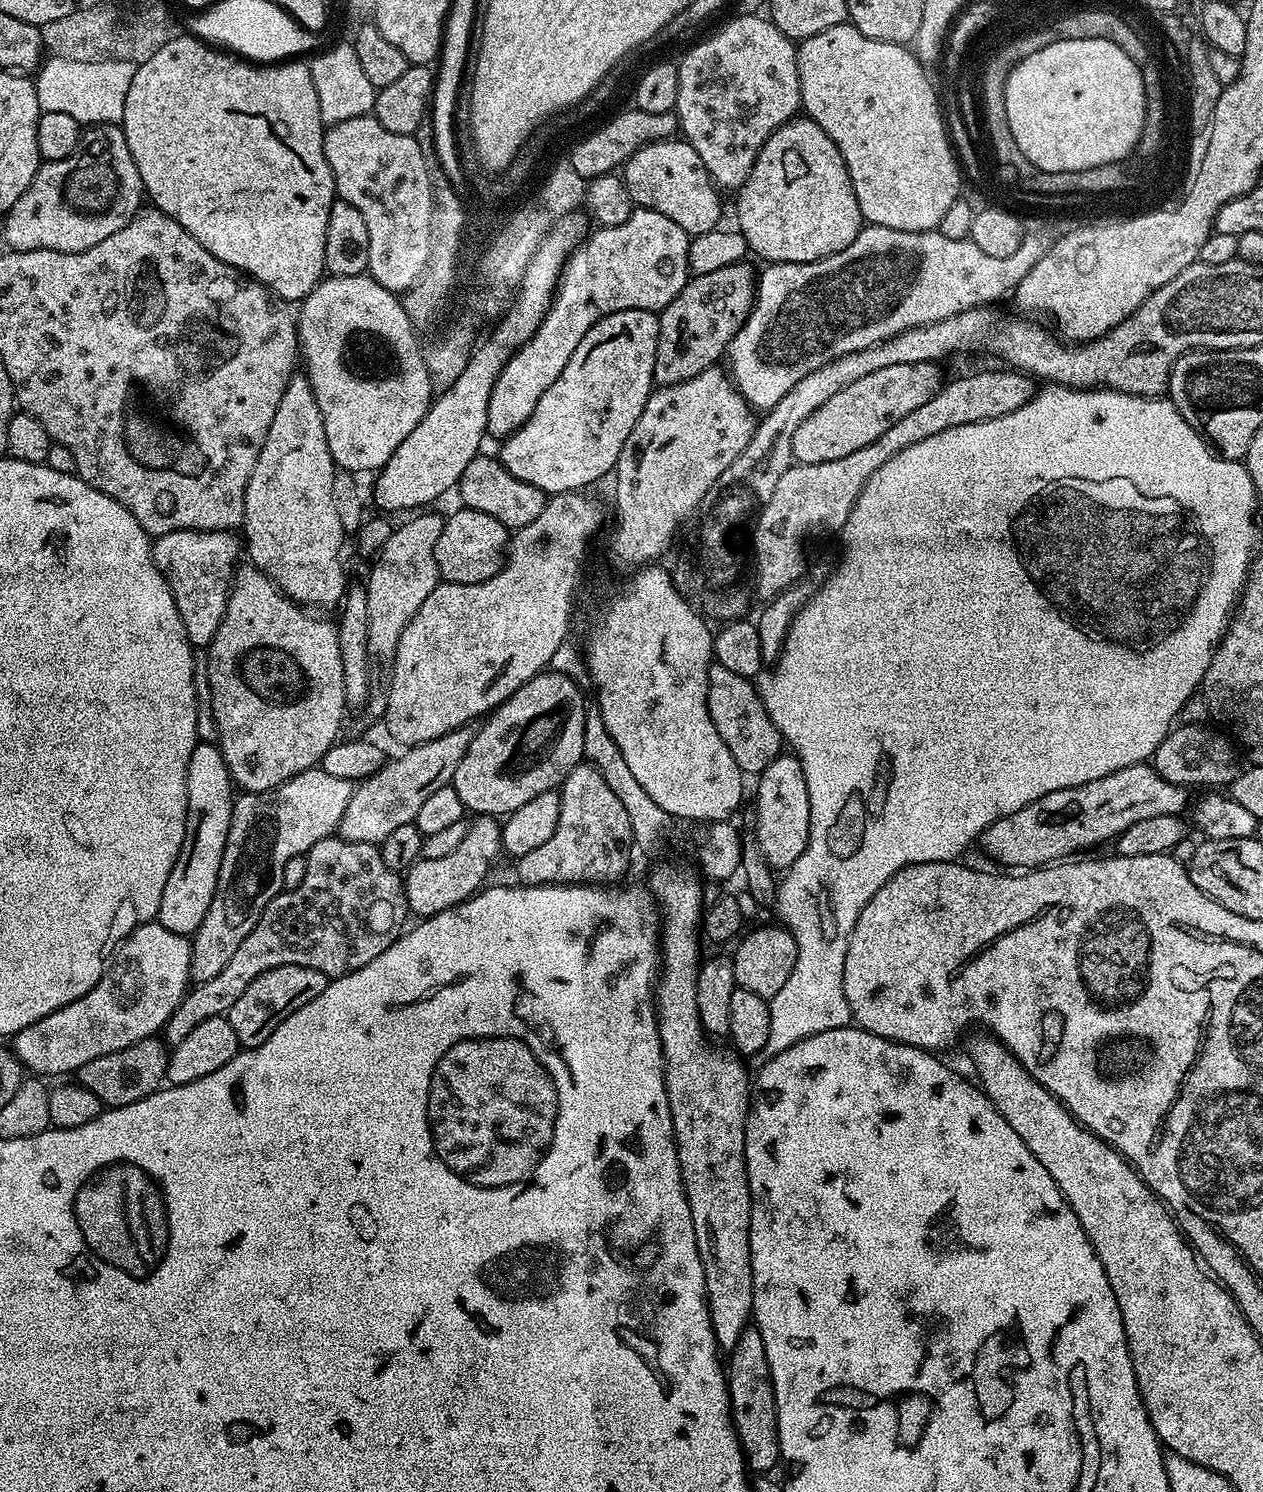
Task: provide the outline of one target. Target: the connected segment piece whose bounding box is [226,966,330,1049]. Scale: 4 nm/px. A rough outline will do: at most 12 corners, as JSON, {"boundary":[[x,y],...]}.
{"boundary":[[278,966],[226,1014],[241,1049],[256,1048],[326,990],[326,974]]}

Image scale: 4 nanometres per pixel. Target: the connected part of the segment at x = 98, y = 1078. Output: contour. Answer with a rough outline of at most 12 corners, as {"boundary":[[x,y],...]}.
{"boundary":[[163,1039],[86,1062],[74,1080],[108,1108],[160,1091]]}

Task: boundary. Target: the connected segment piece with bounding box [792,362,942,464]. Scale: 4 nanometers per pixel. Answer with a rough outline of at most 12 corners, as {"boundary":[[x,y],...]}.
{"boundary":[[941,365],[886,366],[794,430],[797,464],[846,458],[930,402]]}

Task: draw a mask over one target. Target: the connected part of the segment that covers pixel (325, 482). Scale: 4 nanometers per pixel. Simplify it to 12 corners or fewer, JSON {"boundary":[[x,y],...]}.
{"boundary":[[293,375],[248,479],[250,563],[290,599],[346,595],[337,471]]}

